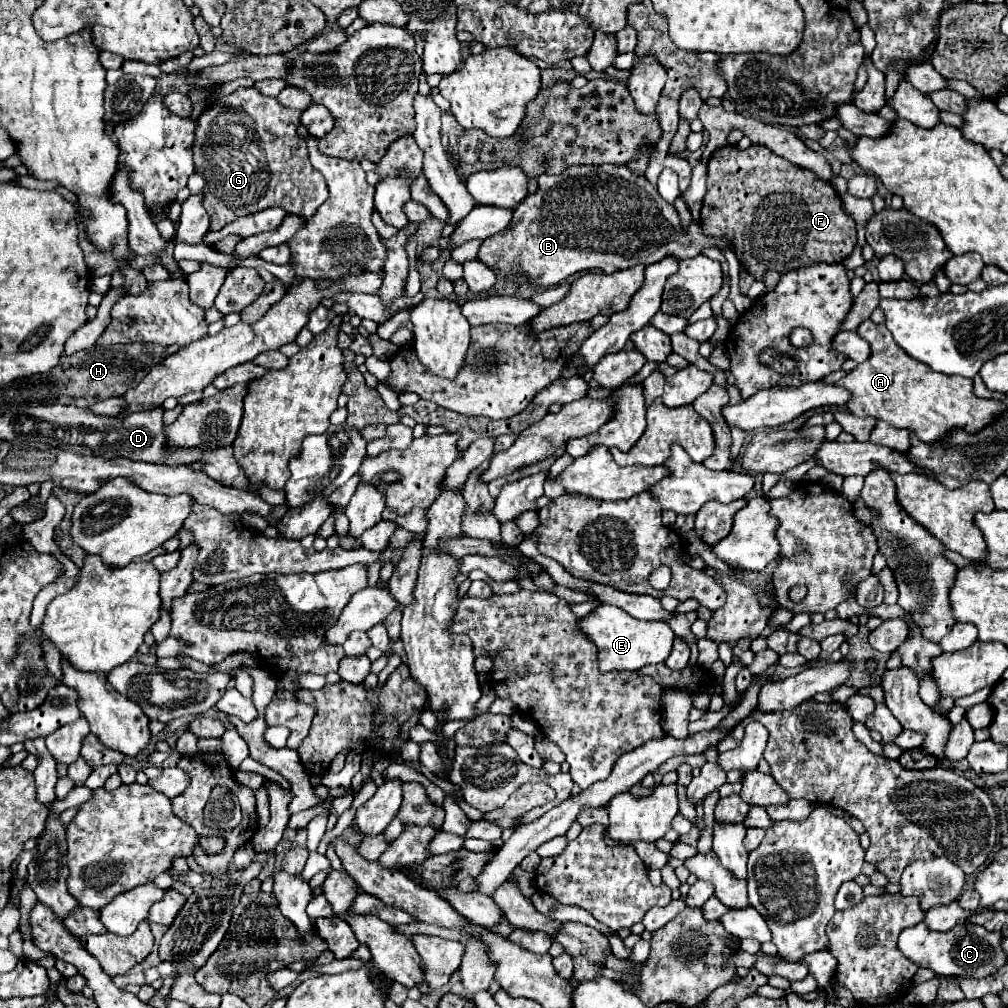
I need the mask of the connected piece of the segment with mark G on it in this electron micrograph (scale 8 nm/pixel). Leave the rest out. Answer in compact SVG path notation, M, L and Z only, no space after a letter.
M240 87L234 93L222 97L222 101L214 101L208 109L202 111L202 115L196 119L192 151L194 151L196 173L202 175L206 181L202 205L212 219L210 231L218 231L242 215L270 207L270 205L254 205L254 203L272 203L272 205L276 203L286 213L308 219L326 201L328 197L326 181L322 173L318 173L310 165L306 141L296 133L300 125L300 113L302 111L294 111L278 105L274 97L266 97L258 93L254 87L250 89Z

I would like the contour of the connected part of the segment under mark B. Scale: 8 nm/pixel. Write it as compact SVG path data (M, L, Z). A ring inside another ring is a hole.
M574 165L570 169L566 169L562 175L542 175L538 177L538 189L536 193L528 195L516 209L514 209L514 219L510 221L510 225L488 237L482 245L480 245L480 251L478 251L478 259L488 265L490 269L498 271L504 275L504 279L508 281L516 281L518 277L522 277L526 283L530 283L532 287L554 287L558 285L560 281L564 281L566 277L574 275L574 273L580 273L580 271L588 271L588 269L602 269L604 273L614 273L614 271L620 271L620 269L628 269L628 267L634 267L638 263L642 265L650 265L650 263L656 263L660 261L662 257L666 255L674 255L676 259L688 259L688 257L694 257L694 255L700 255L704 247L726 247L730 245L728 239L720 239L720 237L706 237L702 235L700 231L700 225L698 221L694 221L686 231L680 227L680 219L678 219L678 213L674 209L674 205L662 201L662 197L658 195L658 191L646 181L646 177L634 177L634 173L630 173L624 165Z

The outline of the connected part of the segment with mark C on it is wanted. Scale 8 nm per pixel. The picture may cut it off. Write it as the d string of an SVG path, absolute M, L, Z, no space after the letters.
M918 923L916 927L908 927L898 937L898 949L910 957L912 963L918 967L932 969L938 975L968 975L968 977L986 977L994 973L994 969L1000 969L1006 963L1006 957L1002 957L1000 949L1002 935L986 931L978 925L958 925L958 929L950 929L946 933L926 929L926 925Z

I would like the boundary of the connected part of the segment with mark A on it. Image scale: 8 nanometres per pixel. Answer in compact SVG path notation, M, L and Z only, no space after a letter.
M866 319L856 329L860 337L870 343L870 357L852 369L846 377L842 377L836 385L850 391L850 399L846 409L856 417L876 417L888 421L894 427L910 429L918 433L918 439L924 443L934 443L944 437L952 427L964 427L974 433L988 425L994 415L1006 409L1004 403L994 399L980 399L972 391L972 379L958 375L942 375L932 371L926 363L912 359L904 349L892 341L892 333L888 333L884 323L874 323Z

